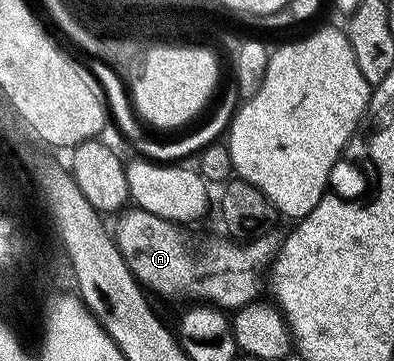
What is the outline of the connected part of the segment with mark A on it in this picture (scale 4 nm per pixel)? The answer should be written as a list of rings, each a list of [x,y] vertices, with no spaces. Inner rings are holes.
[[[137,206],[117,213],[115,220],[118,221],[112,224],[113,240],[143,289],[170,300],[205,302],[219,310],[237,310],[259,299],[258,291],[264,288],[264,273],[283,242],[283,237],[277,236],[274,230],[246,243],[230,238],[210,240],[202,250],[201,264],[177,223],[148,214],[148,210]]]

